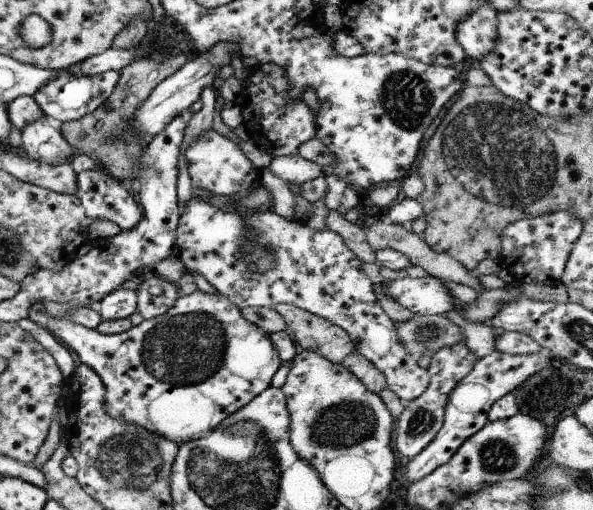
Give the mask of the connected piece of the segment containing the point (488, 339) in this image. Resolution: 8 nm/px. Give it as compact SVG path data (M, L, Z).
M457 310L450 311L446 317L464 329L465 343L478 359L484 358L492 350L496 350L495 336L499 331L489 323L469 321L463 318L462 313Z

